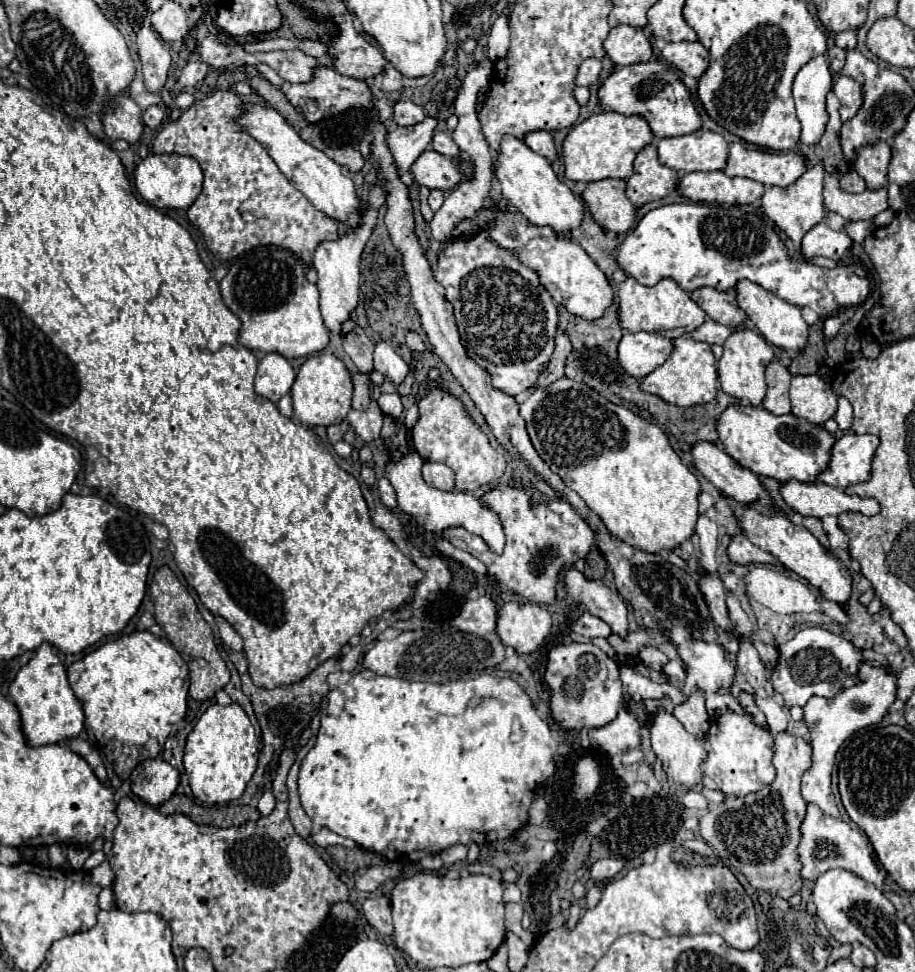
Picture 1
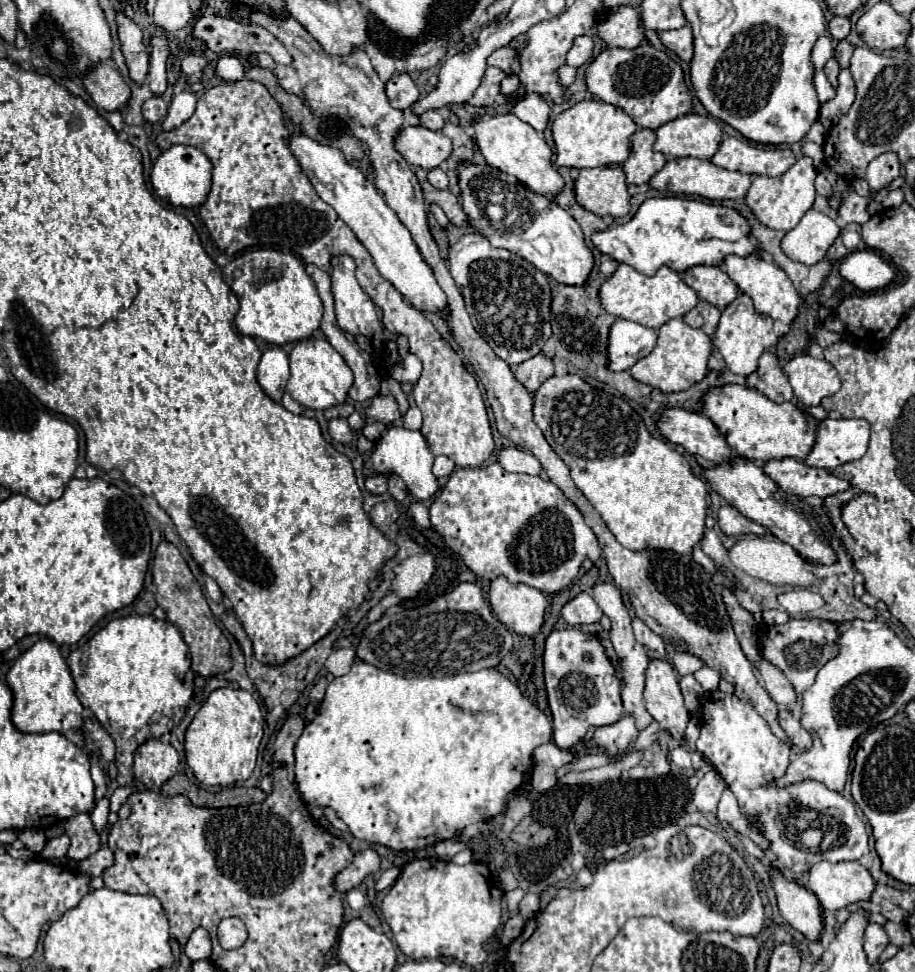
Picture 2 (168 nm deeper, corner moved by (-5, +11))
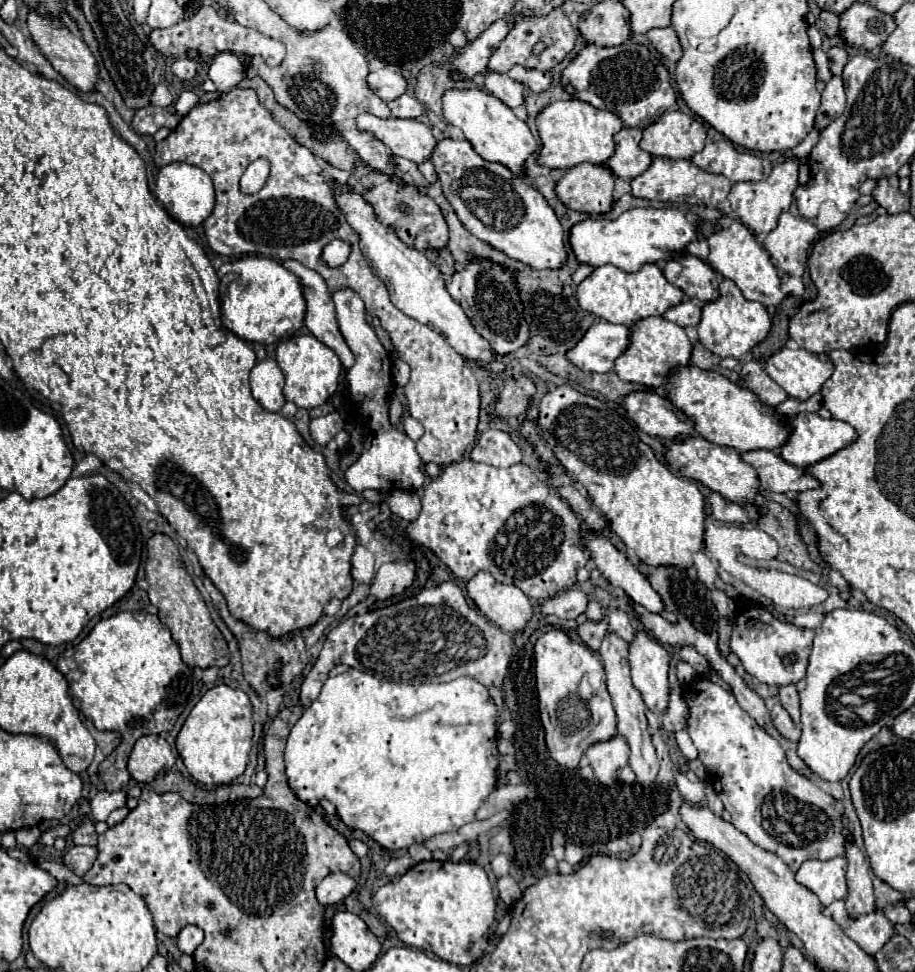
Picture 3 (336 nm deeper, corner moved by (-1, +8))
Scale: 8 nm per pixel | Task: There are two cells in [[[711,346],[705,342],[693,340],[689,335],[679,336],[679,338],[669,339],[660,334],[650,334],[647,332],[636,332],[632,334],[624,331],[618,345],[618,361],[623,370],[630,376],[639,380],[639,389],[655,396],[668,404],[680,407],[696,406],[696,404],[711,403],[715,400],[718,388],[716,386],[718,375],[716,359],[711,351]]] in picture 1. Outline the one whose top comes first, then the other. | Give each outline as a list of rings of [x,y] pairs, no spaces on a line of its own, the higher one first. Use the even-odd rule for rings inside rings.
[[[624,331],[618,345],[618,361],[635,379],[642,379],[661,366],[673,351],[673,339],[660,334]]]
[[[689,335],[673,339],[673,351],[669,358],[644,378],[639,380],[639,389],[655,396],[668,404],[680,407],[711,403],[715,400],[718,388],[716,359],[711,346],[693,340]]]

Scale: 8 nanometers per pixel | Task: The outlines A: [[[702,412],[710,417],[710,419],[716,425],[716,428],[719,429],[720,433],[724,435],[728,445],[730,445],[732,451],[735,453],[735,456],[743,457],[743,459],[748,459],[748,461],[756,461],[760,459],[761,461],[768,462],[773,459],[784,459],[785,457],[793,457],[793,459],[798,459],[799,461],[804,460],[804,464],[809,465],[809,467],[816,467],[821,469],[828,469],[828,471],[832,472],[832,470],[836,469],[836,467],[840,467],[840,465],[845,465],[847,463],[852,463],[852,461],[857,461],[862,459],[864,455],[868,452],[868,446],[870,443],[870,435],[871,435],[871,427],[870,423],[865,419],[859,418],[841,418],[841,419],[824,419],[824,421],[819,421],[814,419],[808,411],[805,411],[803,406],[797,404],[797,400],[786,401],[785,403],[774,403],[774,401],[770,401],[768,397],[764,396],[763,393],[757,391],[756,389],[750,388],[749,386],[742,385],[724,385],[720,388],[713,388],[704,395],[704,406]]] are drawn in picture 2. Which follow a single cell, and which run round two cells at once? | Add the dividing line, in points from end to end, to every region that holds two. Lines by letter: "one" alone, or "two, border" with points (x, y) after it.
A: two, border (819, 422), (815, 432), (815, 442), (809, 453), (802, 459)

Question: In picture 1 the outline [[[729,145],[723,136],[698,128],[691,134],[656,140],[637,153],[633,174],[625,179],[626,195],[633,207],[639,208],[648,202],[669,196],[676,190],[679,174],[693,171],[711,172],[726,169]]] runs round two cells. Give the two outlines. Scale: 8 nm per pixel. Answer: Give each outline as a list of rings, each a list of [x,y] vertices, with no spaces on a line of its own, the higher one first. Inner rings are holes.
[[[698,128],[691,134],[656,140],[658,160],[679,174],[726,169],[729,145],[723,136]]]
[[[655,142],[637,153],[632,176],[625,179],[626,195],[633,207],[669,196],[676,190],[679,173],[658,160]]]

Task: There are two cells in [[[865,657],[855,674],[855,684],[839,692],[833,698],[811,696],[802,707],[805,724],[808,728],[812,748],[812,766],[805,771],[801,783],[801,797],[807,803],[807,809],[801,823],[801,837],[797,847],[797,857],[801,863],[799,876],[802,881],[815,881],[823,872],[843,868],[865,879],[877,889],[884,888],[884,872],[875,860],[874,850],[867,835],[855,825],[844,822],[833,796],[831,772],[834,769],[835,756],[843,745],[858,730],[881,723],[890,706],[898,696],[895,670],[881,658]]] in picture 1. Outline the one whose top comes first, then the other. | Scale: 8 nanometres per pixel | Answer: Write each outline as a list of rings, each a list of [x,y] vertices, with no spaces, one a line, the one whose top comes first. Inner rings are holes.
[[[865,657],[855,674],[855,684],[839,692],[833,698],[811,696],[802,707],[805,724],[808,728],[812,748],[812,766],[805,771],[801,783],[801,797],[805,803],[813,803],[827,815],[840,817],[840,812],[831,788],[831,772],[834,769],[835,756],[843,745],[858,730],[881,723],[890,706],[898,696],[897,676],[895,670],[881,658]]]
[[[807,803],[800,832],[797,857],[801,863],[799,876],[802,881],[815,881],[823,872],[843,868],[875,885],[877,889],[884,888],[884,872],[875,860],[874,850],[872,850],[867,835],[858,827],[844,822],[840,817],[833,818],[833,816],[827,815],[813,803]]]

